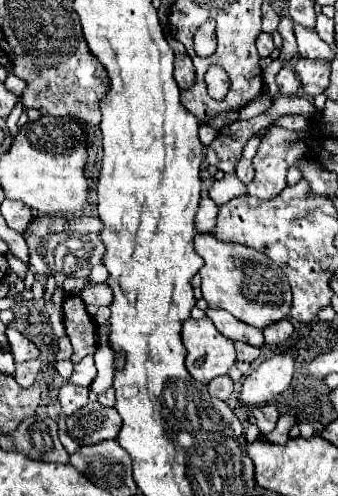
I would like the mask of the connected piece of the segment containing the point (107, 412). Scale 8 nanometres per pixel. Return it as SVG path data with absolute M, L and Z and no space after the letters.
M92 401L78 409L74 415L66 417L68 435L78 445L92 445L106 439L116 439L122 427L120 415L114 407L104 407L98 401Z

